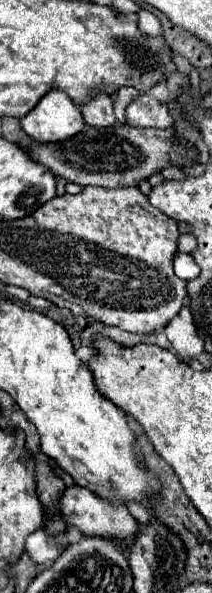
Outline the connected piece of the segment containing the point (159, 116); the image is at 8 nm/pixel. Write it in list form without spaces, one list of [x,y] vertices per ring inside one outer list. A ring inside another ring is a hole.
[[[140,94],[126,108],[126,122],[140,128],[170,128],[174,124],[174,118],[162,102],[158,102],[150,94]]]

